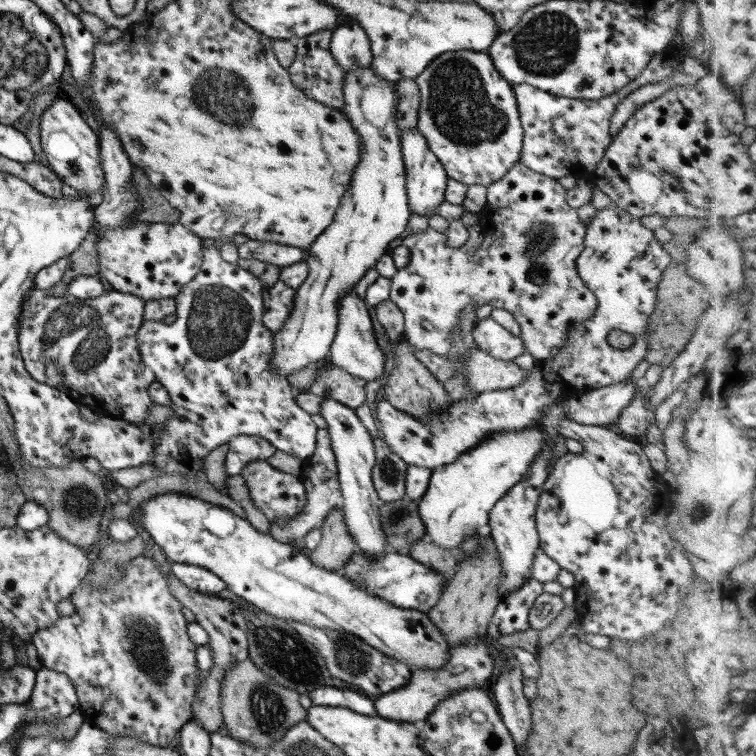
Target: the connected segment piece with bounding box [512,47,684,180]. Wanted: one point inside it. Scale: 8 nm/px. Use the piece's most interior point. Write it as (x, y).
(561, 136)

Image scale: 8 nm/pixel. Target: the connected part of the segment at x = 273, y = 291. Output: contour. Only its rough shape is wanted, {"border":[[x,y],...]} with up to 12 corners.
{"border":[[280,280],[263,286],[262,323],[281,328],[291,310],[294,289]]}

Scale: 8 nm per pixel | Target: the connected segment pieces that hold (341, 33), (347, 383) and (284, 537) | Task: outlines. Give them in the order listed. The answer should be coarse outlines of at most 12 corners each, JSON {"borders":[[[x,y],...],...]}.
{"borders":[[[359,23],[331,33],[332,59],[349,72],[370,66],[370,42]],[[330,363],[312,389],[350,409],[365,400],[365,383]],[[326,429],[316,430],[311,456],[302,459],[305,504],[298,515],[270,524],[288,543],[319,528],[342,506]]]}

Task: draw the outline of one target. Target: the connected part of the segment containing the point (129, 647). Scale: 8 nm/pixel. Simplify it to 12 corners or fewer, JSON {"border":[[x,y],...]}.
{"border":[[153,558],[30,642],[83,722],[174,746],[206,676]]}

